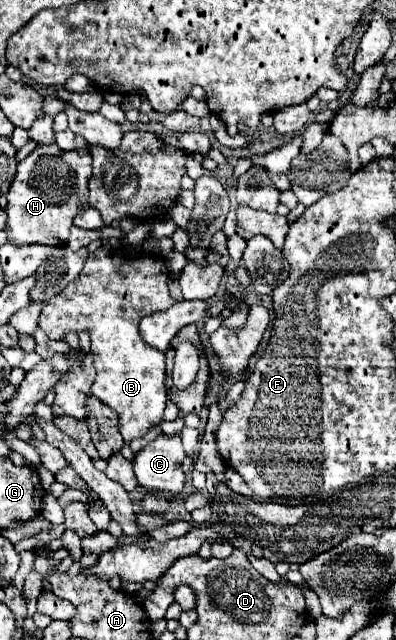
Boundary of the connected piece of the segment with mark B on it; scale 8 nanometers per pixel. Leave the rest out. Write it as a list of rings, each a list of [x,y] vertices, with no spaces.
[[[100,247],[94,251],[82,269],[82,273],[62,291],[54,301],[48,301],[42,307],[40,313],[40,329],[56,341],[64,341],[64,333],[82,333],[88,331],[92,339],[92,363],[96,367],[96,381],[92,385],[94,397],[104,401],[108,407],[112,407],[120,415],[120,433],[126,443],[132,439],[144,437],[152,423],[162,423],[164,405],[168,401],[166,397],[166,385],[164,385],[164,353],[150,347],[138,331],[138,323],[154,313],[154,311],[166,311],[174,305],[174,299],[168,293],[168,265],[160,253],[140,251],[140,249],[106,249]]]

